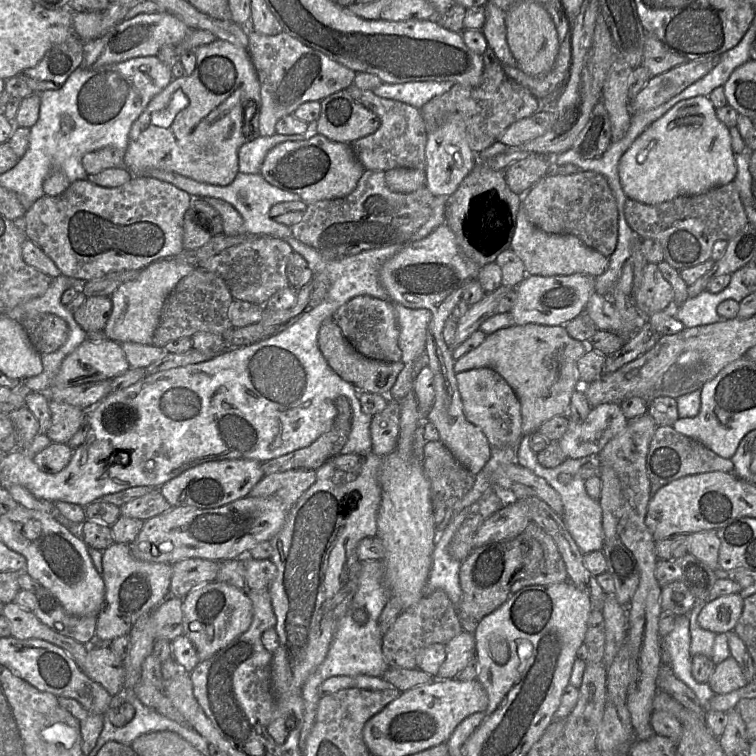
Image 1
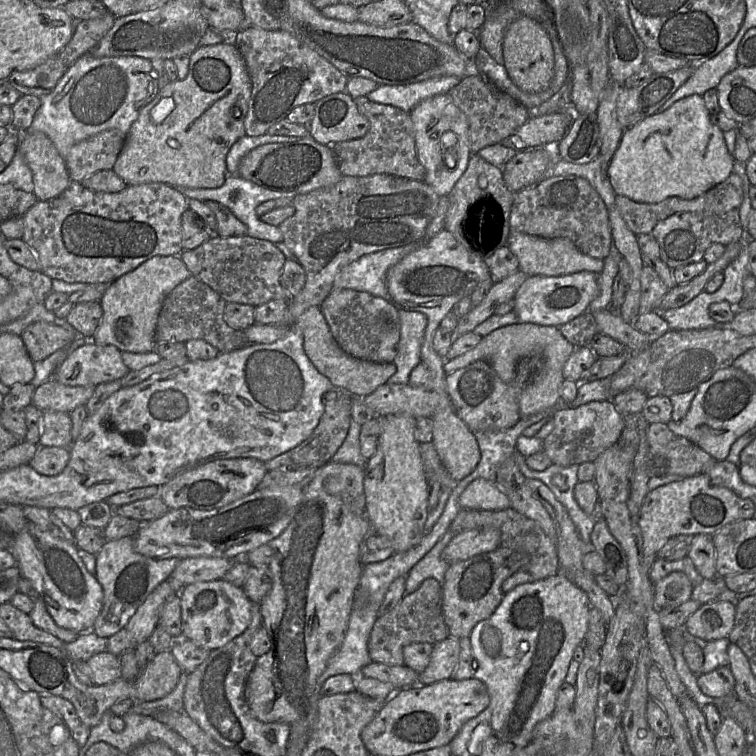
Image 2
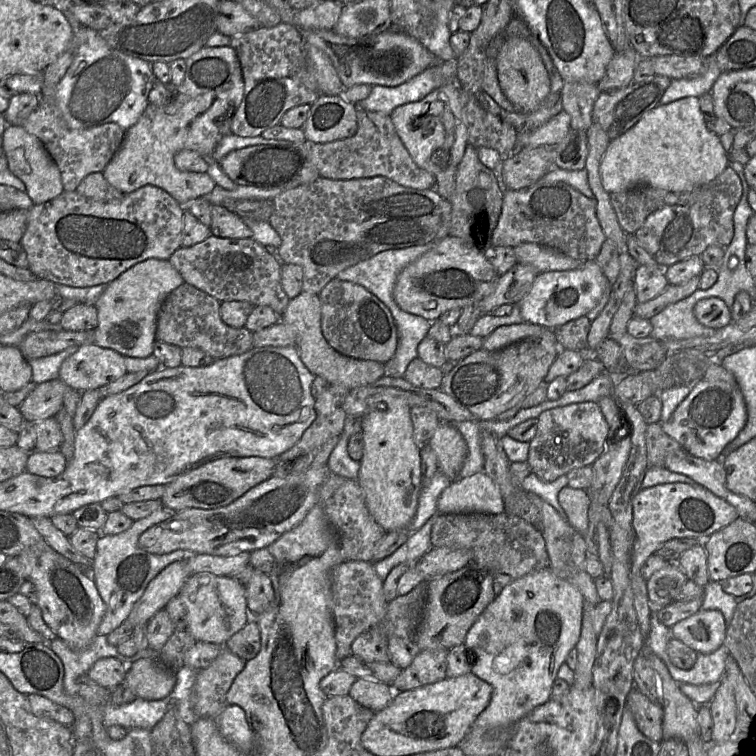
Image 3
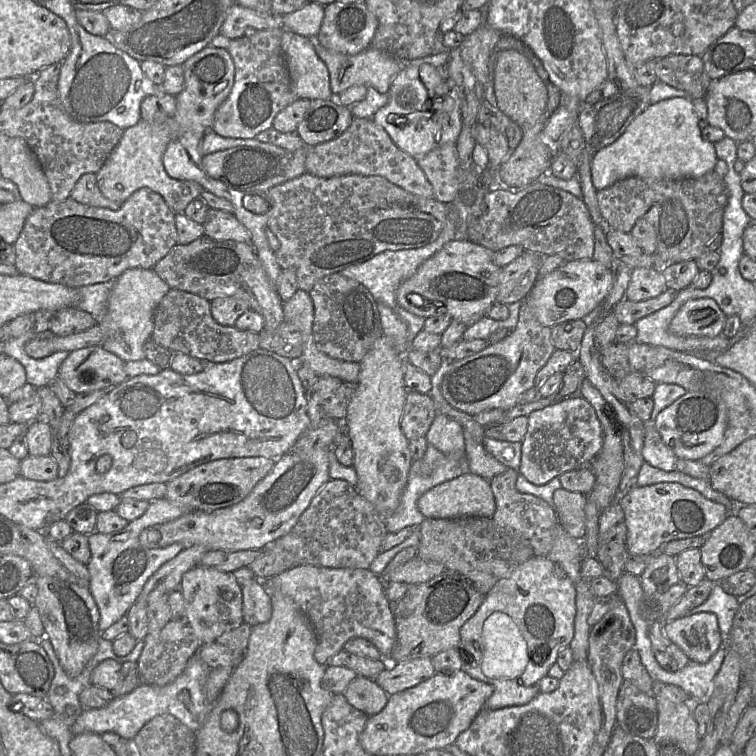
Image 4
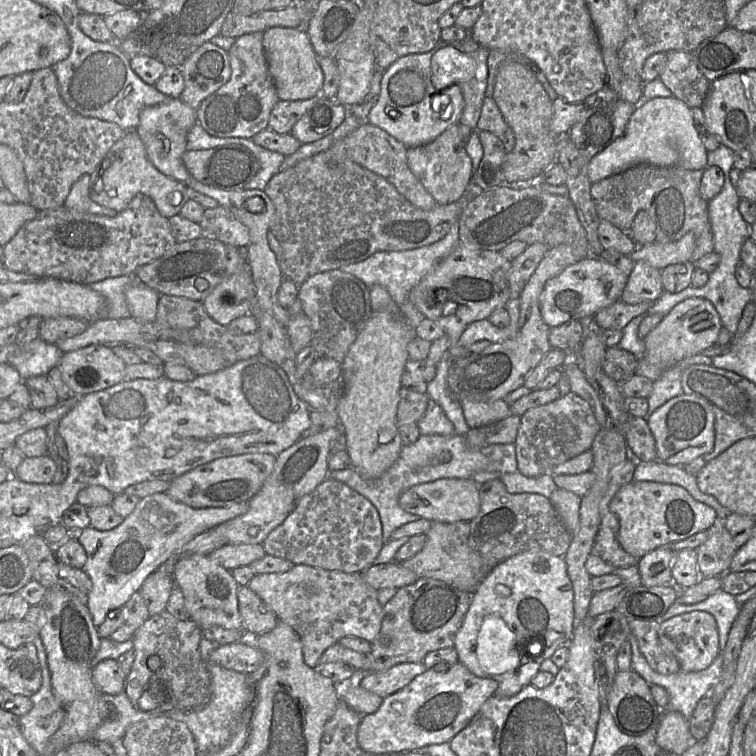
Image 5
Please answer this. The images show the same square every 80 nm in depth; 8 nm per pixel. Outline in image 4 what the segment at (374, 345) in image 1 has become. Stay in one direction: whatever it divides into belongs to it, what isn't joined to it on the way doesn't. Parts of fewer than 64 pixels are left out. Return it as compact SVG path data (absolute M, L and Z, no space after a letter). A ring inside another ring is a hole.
M334 273L319 280L308 292L314 306L312 334L317 349L331 358L360 362L372 348L377 339L383 336L377 301L370 291L360 282Z

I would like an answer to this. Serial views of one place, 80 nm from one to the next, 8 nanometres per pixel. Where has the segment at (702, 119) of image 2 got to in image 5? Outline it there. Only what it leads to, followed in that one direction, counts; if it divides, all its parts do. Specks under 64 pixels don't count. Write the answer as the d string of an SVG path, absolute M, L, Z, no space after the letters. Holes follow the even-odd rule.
M674 96L656 97L638 105L629 118L623 134L589 160L588 178L593 184L639 163L662 167L680 166L690 170L707 167L707 150L694 127L691 108Z

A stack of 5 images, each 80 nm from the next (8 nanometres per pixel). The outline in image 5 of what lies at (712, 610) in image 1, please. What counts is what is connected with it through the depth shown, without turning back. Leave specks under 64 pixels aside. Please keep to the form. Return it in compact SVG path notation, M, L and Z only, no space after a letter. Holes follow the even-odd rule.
M703 611L682 613L659 624L658 641L671 652L680 665L680 671L698 672L706 669L719 654L718 628L714 617Z

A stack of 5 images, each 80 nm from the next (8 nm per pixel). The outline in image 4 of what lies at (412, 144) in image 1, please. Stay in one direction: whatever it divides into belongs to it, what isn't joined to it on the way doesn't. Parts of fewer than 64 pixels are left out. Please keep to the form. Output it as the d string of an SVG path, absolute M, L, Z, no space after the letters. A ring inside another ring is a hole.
M355 118L339 137L308 148L306 172L322 178L343 175L382 176L412 194L434 198L434 191L417 160L400 149L372 118Z

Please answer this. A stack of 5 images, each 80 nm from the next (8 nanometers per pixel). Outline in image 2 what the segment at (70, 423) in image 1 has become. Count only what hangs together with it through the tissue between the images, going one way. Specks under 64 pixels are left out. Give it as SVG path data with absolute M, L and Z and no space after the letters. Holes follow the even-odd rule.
M44 411L40 447L70 447L72 421L69 413Z

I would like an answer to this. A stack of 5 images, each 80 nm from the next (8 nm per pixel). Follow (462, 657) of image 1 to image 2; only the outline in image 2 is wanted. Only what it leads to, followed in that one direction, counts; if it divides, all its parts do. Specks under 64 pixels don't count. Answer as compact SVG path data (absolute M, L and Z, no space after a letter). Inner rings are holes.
M448 637L433 644L430 662L425 670L419 673L418 685L429 685L452 678L459 656L459 639Z

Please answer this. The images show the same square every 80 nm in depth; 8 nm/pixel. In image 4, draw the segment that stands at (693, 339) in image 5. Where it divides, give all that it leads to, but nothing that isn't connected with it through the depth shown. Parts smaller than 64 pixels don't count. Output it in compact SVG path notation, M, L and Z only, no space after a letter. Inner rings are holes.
M712 298L688 300L669 324L669 330L680 336L716 337L726 323L727 316Z

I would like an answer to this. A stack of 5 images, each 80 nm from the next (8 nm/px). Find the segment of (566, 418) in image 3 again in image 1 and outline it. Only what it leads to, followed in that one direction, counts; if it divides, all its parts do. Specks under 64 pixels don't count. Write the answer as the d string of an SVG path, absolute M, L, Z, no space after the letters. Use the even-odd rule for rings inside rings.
M620 404L593 407L582 423L569 419L567 431L558 441L567 459L597 456L628 424Z

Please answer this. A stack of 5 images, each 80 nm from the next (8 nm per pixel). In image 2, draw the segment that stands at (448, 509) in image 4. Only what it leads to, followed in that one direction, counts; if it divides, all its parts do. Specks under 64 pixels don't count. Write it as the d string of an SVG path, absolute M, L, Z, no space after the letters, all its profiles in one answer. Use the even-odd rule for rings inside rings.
M478 478L462 492L459 505L461 509L502 511L510 507L510 501L495 481Z

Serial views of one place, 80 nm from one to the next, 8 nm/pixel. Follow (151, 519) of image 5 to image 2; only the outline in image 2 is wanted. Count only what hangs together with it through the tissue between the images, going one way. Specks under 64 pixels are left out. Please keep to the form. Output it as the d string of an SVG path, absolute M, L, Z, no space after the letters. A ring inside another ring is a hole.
M127 536L117 540L107 540L96 554L95 577L103 589L103 607L97 617L93 632L109 638L123 628L135 614L148 595L163 581L168 580L182 559L156 560L145 557L134 549L135 537Z

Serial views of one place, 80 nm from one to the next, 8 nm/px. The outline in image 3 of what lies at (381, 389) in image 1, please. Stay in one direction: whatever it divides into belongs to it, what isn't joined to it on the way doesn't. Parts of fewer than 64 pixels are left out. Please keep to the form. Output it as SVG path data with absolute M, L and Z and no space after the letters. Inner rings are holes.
M302 291L289 301L281 321L296 329L299 355L308 370L329 384L340 385L350 391L371 385L385 376L386 365L383 363L342 355L329 345L321 330L321 302L318 295Z

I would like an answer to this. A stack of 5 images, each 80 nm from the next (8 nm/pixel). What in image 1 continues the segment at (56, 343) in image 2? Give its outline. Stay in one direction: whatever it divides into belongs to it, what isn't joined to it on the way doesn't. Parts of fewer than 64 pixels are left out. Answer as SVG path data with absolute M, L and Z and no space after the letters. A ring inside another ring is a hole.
M27 313L21 321L32 346L40 355L57 351L69 337L67 322L51 313Z

